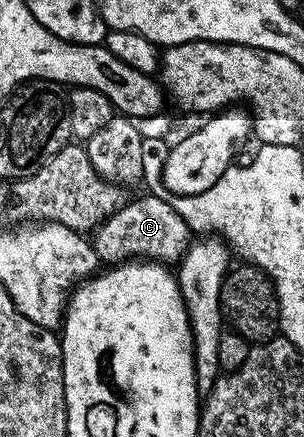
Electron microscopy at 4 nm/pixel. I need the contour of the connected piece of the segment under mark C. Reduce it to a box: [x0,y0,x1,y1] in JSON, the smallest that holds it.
[92,197,192,263]

